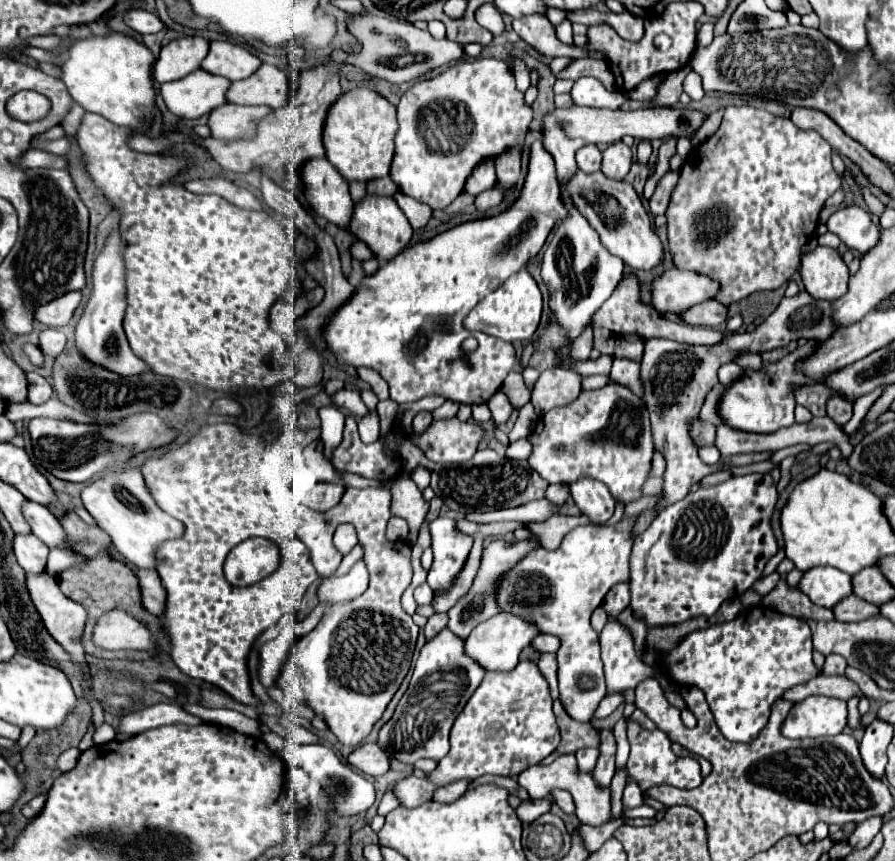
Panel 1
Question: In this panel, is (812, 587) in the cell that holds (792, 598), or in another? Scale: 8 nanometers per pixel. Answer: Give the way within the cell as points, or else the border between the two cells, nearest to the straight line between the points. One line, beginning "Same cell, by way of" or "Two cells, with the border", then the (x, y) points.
Two cells, with the border (797, 586), (813, 603), (816, 603), (818, 606), (821, 607), (832, 608)

